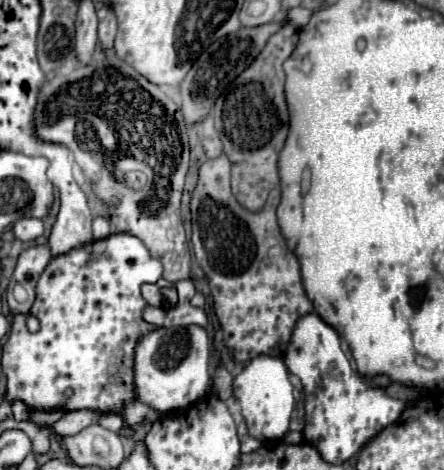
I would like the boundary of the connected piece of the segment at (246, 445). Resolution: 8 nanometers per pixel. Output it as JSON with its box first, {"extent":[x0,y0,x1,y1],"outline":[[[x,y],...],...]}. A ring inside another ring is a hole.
{"extent":[238,422,260,454],"outline":[[[240,422],[240,424],[238,424],[238,440],[240,440],[240,450],[242,450],[244,454],[248,454],[248,452],[252,452],[252,450],[258,450],[258,448],[260,448],[260,442],[248,434],[248,430],[246,430],[246,424],[244,424],[244,422]]]}

